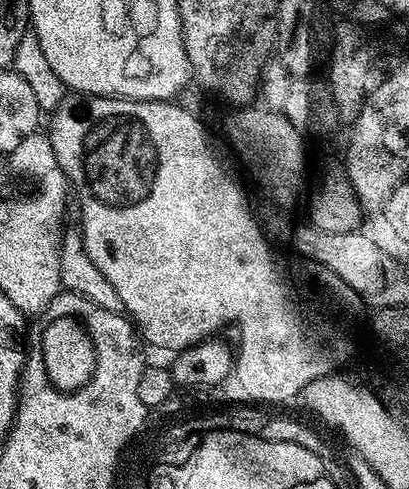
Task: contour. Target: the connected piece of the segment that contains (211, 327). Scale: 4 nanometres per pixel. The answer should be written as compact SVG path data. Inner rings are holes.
M70 96L57 106L49 115L48 133L52 152L56 152L56 160L60 160L60 168L64 168L66 181L72 187L73 197L78 197L78 214L82 217L80 231L84 248L92 262L98 266L106 280L112 284L125 311L134 323L141 341L147 347L155 346L158 350L177 352L187 350L197 342L217 335L217 330L230 326L235 322L242 333L242 343L236 346L236 362L242 366L242 390L249 401L254 404L262 402L286 402L305 391L312 380L325 374L333 374L339 369L341 362L350 358L354 350L354 321L358 313L364 310L364 303L358 294L340 276L336 276L326 266L309 260L286 262L282 266L282 274L278 271L278 258L274 255L271 239L261 221L254 219L250 211L250 202L246 199L246 190L240 179L234 175L232 167L226 163L218 142L206 131L206 126L190 110L185 110L174 100L132 100L131 98L95 98L93 96Z

